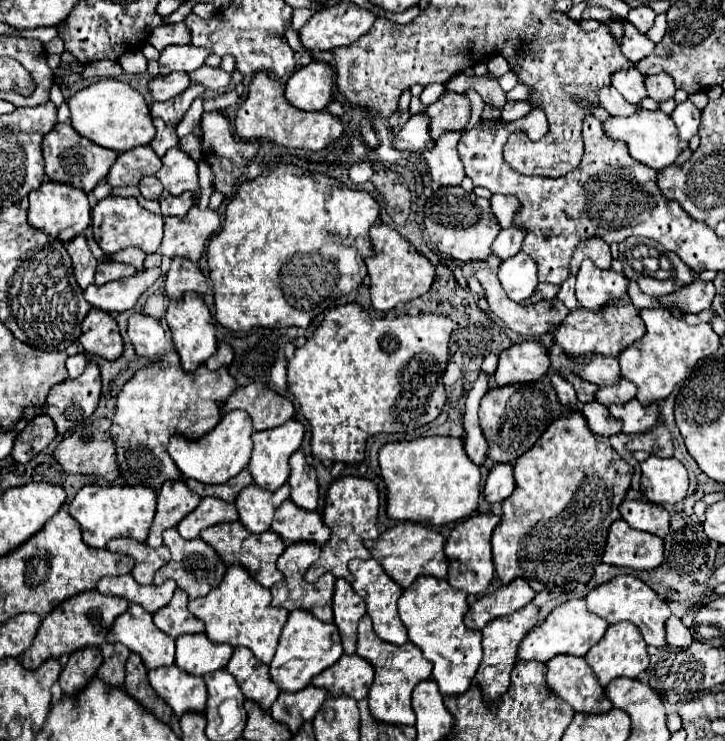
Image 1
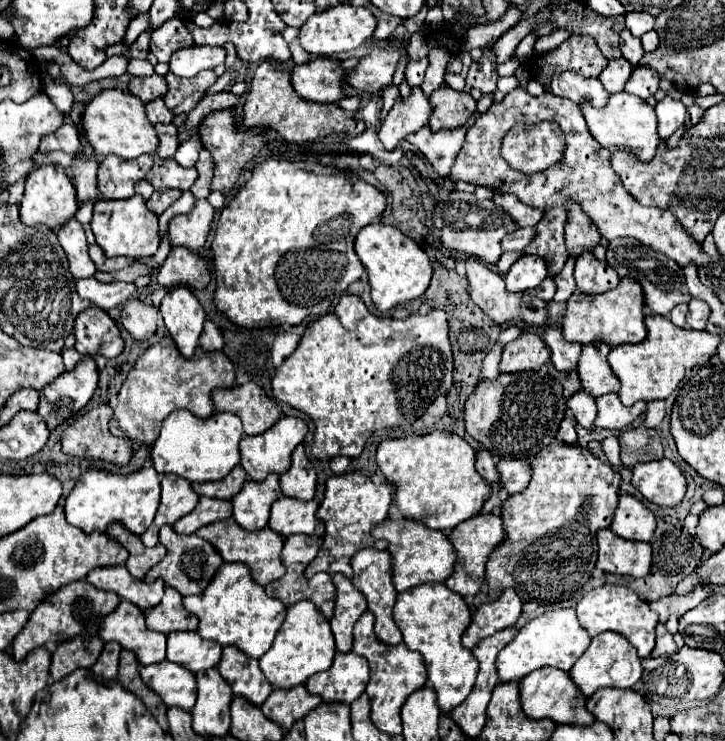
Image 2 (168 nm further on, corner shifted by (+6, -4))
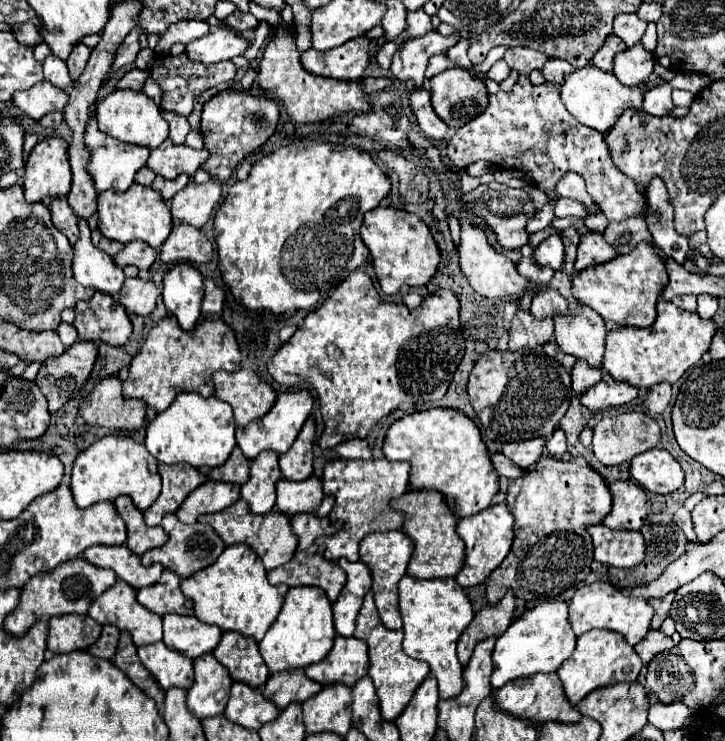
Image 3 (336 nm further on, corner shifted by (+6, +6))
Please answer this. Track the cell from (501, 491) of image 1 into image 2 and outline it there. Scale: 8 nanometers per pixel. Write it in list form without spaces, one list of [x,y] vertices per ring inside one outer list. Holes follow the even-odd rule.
[[[498,462],[498,474],[500,474],[500,484],[506,488],[506,492],[518,494],[528,486],[530,482],[530,466],[528,462]]]

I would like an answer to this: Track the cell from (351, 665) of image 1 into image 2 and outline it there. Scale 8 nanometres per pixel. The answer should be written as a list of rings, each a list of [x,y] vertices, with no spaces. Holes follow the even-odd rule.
[[[338,652],[334,664],[326,672],[318,672],[306,680],[306,690],[322,696],[326,702],[352,704],[364,692],[366,682],[368,662],[352,652]]]

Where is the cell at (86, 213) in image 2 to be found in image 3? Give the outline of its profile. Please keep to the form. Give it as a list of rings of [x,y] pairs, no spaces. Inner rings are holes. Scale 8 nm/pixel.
[[[80,220],[80,238],[74,244],[72,260],[74,278],[82,286],[92,286],[110,296],[118,296],[124,284],[124,272],[112,256],[98,250],[90,240],[90,228],[86,220]]]

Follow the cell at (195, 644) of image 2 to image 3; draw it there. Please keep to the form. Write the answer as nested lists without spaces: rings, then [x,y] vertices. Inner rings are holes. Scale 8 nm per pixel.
[[[162,616],[164,644],[188,658],[198,658],[212,652],[222,638],[222,630],[214,624],[204,624],[194,616]]]

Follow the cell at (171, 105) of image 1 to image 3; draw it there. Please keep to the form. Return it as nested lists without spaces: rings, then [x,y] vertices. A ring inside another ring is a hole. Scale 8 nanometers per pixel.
[[[146,78],[142,92],[144,92],[148,98],[152,98],[156,104],[160,104],[160,94],[162,94],[162,92],[160,92],[158,84],[154,84],[154,80],[152,80],[152,78]]]

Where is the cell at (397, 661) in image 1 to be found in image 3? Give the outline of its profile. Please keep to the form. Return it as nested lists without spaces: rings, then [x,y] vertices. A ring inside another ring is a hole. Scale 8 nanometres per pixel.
[[[368,592],[364,596],[364,604],[360,608],[358,620],[356,620],[356,638],[362,638],[368,644],[368,654],[370,654],[370,678],[374,680],[374,686],[378,688],[378,698],[382,704],[382,716],[386,716],[386,720],[396,720],[402,710],[408,706],[408,702],[412,700],[416,688],[424,682],[424,678],[428,676],[428,664],[422,664],[420,660],[414,660],[410,656],[406,656],[402,652],[402,630],[388,630],[386,626],[382,626],[382,620],[378,618],[378,610],[374,606],[374,594]]]

